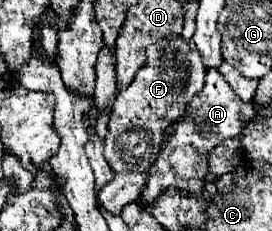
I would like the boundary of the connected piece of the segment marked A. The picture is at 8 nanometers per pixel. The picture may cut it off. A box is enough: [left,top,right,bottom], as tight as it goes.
[138,70,256,204]

